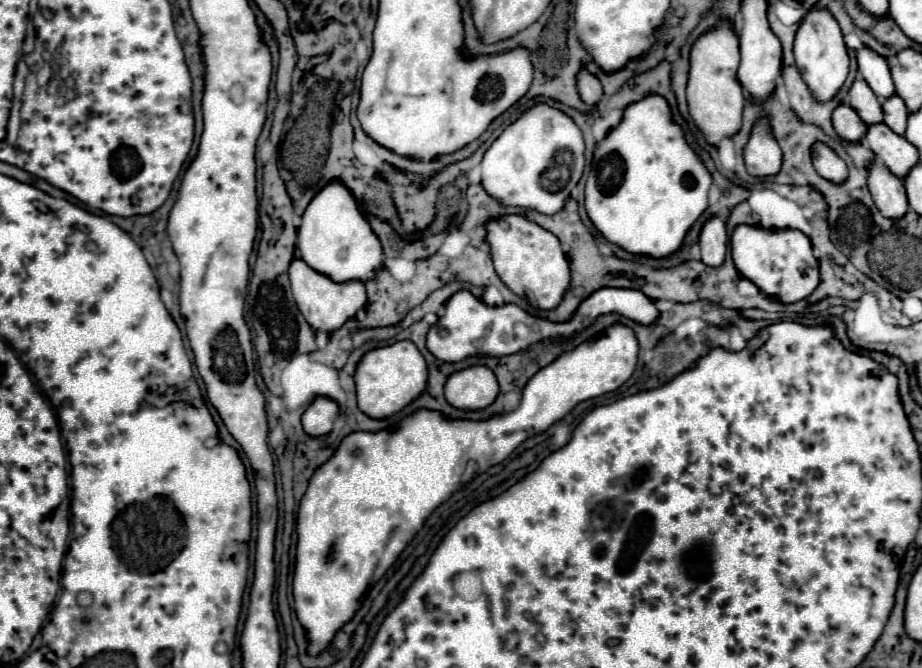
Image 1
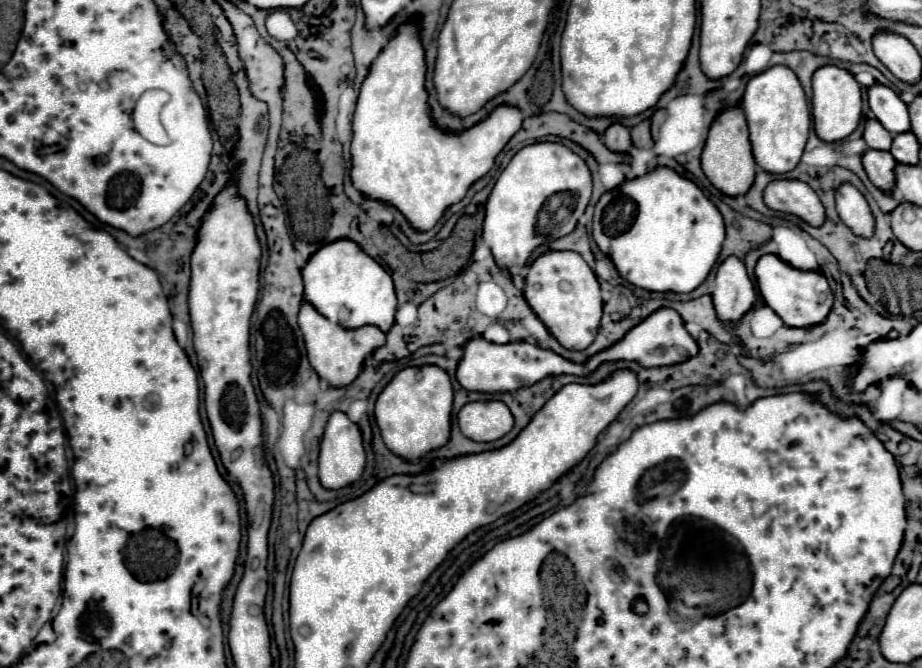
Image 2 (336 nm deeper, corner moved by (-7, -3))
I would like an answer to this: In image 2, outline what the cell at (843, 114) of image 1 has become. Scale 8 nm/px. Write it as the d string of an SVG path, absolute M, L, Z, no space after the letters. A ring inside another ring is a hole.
M868 150L864 156L862 156L862 164L864 164L864 170L870 178L870 182L890 194L896 186L896 174L894 174L894 168L896 168L896 160L892 158L890 152L880 152L880 150Z

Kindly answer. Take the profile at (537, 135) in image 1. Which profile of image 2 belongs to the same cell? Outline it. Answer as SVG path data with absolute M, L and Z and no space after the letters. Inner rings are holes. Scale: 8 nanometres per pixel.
M536 142L530 146L524 146L506 166L506 170L500 174L494 190L490 192L490 198L486 202L486 218L482 228L482 240L490 248L496 266L504 272L510 268L524 268L532 252L542 246L550 244L566 234L570 234L576 228L578 218L584 214L592 194L592 176L586 166L586 162L568 150L560 142Z

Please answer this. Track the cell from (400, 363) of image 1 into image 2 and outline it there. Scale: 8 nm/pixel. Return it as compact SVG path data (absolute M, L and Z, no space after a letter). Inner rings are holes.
M422 366L422 368L404 368L398 372L392 382L384 388L384 392L376 400L376 422L382 434L384 444L390 452L394 452L400 458L408 458L408 462L420 462L424 454L430 450L438 450L448 444L450 440L450 412L452 412L452 400L454 390L448 374L438 366Z

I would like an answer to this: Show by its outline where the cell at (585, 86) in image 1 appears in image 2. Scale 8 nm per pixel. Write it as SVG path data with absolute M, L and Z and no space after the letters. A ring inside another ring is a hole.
M612 124L606 134L604 134L604 144L612 150L612 152L628 152L632 148L632 138L630 138L630 130L622 124Z

